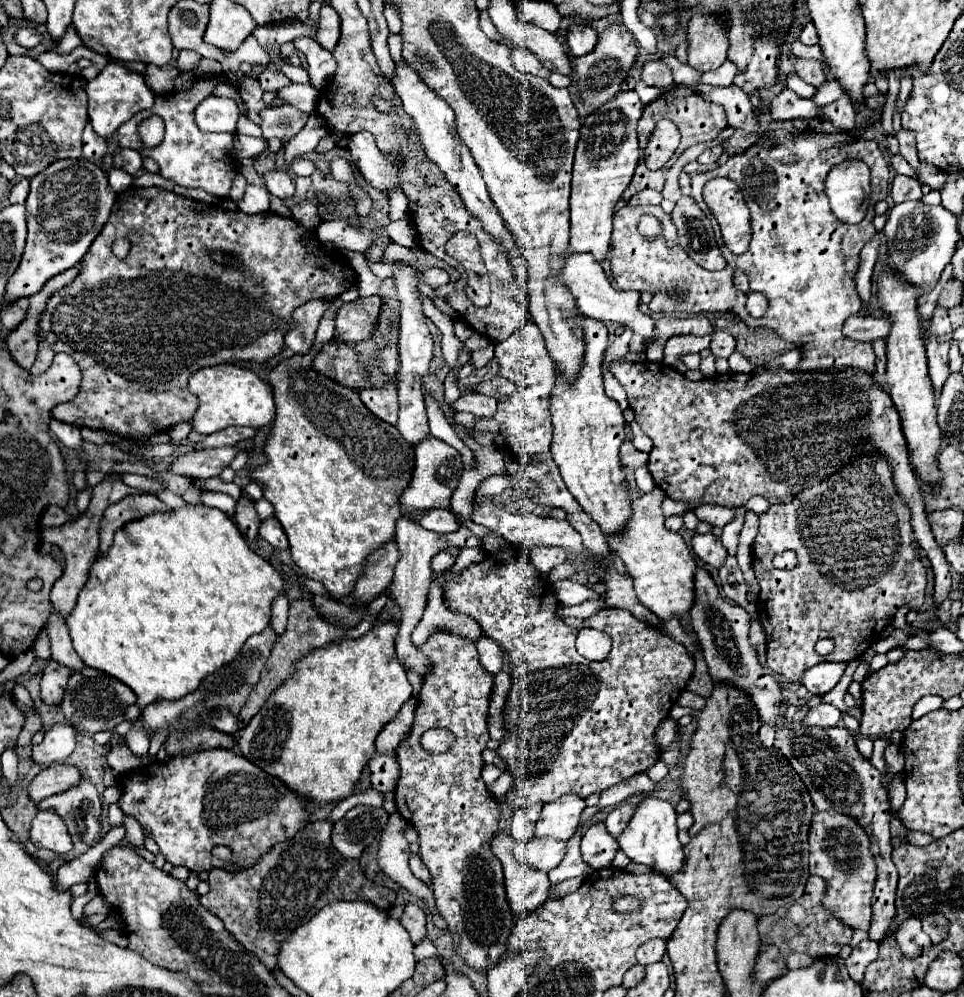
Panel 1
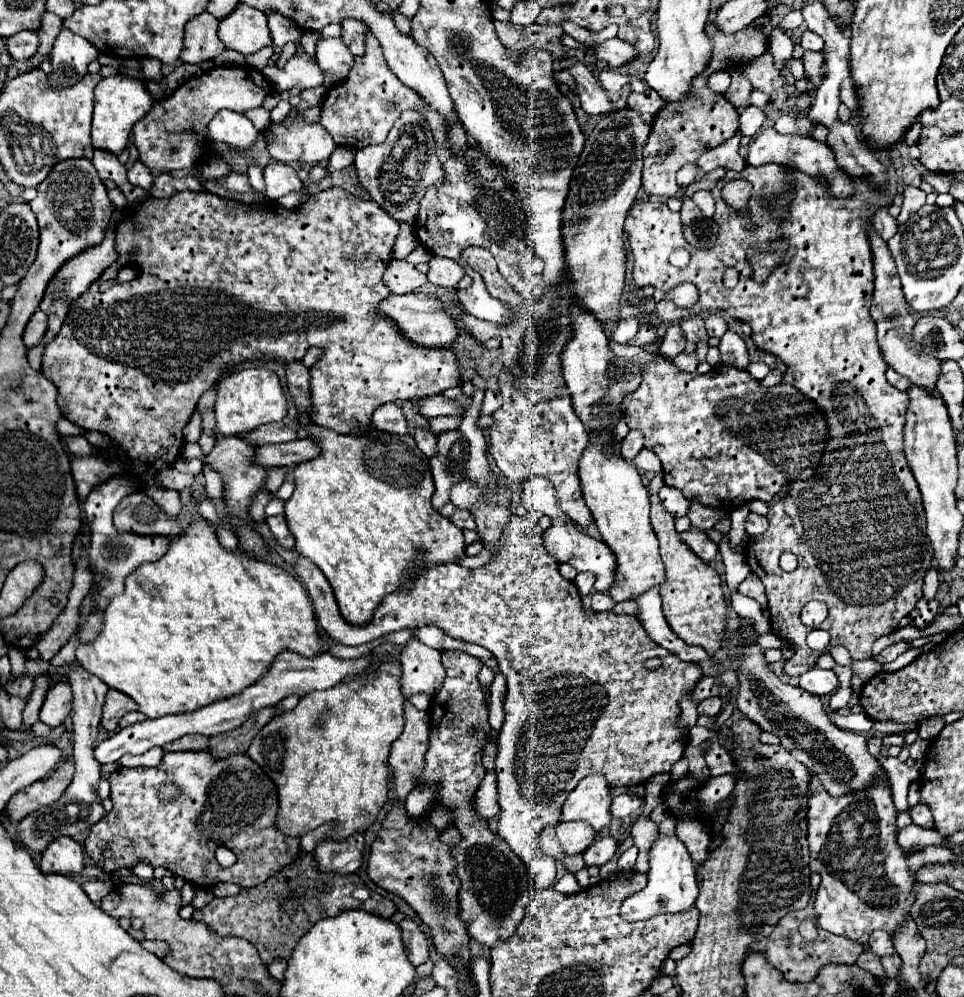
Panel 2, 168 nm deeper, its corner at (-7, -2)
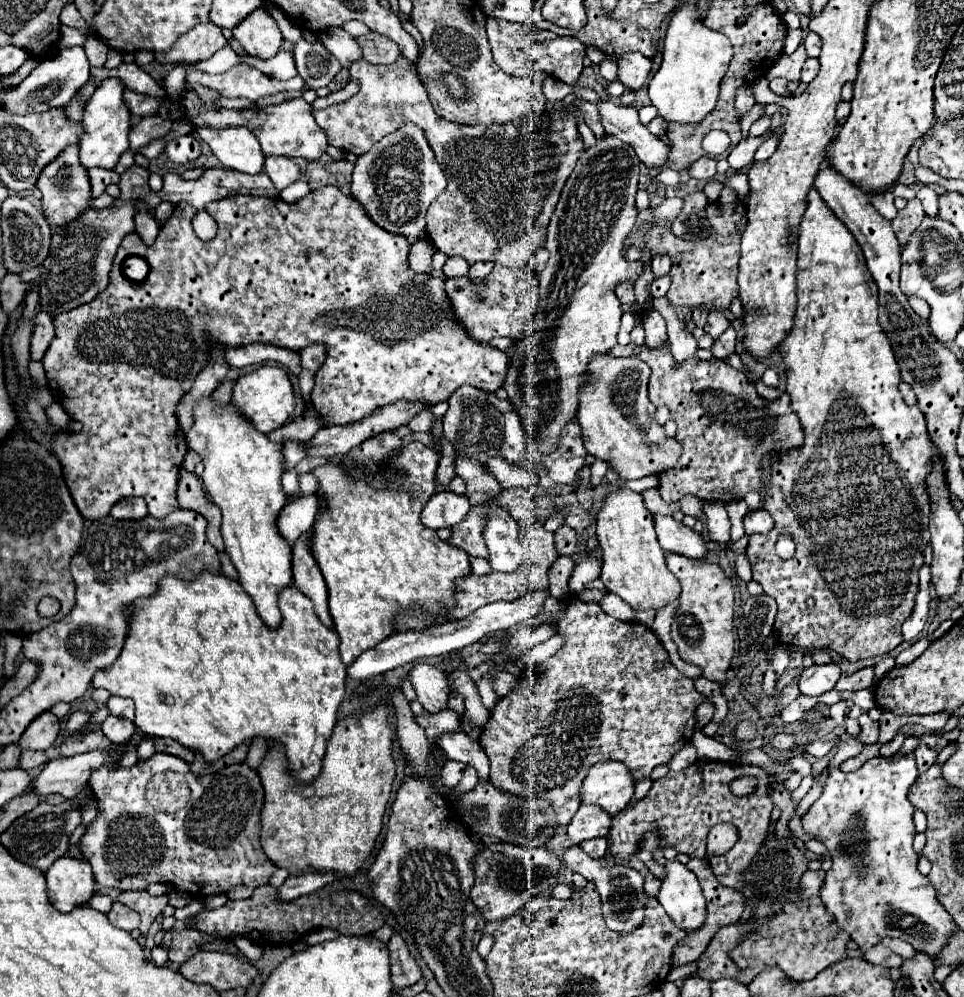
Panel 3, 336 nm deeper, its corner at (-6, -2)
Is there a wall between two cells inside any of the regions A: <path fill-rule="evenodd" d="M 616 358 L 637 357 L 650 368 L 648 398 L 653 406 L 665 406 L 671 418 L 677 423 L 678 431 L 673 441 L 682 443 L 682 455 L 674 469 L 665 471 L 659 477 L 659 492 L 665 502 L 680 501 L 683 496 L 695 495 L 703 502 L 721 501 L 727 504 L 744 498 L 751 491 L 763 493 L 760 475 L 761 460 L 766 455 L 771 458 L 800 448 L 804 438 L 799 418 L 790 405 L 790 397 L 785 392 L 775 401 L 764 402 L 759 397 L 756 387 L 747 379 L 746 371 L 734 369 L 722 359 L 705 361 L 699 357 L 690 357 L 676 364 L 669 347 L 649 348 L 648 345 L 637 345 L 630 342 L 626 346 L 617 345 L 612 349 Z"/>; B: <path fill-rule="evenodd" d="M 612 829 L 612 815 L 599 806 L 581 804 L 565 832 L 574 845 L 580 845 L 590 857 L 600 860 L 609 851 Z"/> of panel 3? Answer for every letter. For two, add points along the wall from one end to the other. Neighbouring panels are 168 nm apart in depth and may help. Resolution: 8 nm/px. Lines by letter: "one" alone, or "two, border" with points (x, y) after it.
A: one
B: two, border (608, 837), (586, 838), (580, 844)

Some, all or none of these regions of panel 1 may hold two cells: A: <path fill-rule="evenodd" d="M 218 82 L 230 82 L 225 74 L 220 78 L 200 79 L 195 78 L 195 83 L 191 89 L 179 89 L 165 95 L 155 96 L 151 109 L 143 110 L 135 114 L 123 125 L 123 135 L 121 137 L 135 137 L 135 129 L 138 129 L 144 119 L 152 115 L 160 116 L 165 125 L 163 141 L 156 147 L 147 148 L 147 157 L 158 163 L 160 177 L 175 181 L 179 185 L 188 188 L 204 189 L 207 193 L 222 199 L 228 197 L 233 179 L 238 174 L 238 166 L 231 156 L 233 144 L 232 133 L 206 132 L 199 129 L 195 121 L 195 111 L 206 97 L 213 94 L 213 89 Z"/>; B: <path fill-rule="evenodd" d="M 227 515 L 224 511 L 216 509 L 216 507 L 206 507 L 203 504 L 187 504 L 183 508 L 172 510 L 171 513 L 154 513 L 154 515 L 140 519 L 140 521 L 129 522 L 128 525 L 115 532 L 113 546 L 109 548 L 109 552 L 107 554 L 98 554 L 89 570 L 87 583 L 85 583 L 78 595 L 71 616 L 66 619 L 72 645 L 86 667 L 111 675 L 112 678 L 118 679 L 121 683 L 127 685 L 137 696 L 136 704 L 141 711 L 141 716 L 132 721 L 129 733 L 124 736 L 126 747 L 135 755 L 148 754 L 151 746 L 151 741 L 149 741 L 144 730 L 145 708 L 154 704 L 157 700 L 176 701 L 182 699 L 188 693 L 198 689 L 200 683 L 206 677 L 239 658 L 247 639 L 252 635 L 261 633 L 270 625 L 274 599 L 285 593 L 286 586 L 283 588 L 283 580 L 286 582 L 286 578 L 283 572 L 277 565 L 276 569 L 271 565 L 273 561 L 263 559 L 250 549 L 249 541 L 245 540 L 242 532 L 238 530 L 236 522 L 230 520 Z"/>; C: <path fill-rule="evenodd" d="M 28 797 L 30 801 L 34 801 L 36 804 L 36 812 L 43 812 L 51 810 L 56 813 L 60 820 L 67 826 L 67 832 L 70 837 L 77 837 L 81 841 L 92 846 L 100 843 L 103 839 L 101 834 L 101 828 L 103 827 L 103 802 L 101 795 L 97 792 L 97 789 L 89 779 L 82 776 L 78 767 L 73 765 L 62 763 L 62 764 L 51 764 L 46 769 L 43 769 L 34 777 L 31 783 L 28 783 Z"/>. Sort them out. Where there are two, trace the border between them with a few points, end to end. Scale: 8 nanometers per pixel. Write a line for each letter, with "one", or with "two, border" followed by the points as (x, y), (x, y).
A: one
B: one
C: two, border (82, 776), (77, 784), (51, 796), (46, 796), (36, 804)

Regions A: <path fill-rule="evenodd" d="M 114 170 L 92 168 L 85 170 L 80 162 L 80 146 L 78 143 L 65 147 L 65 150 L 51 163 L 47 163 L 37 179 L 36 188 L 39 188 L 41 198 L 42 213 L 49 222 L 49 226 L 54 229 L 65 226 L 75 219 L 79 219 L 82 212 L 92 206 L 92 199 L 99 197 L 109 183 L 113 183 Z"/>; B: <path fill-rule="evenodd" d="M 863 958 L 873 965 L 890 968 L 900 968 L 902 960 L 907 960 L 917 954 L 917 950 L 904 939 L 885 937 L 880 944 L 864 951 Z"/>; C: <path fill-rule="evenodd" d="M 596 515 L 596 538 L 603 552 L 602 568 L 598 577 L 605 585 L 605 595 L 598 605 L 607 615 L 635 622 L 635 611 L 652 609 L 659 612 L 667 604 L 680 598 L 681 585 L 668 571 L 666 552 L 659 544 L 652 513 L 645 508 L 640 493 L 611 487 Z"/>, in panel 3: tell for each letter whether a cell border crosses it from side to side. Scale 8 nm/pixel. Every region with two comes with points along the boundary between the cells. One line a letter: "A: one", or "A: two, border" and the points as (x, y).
A: two, border (87, 170), (90, 196), (92, 198)
B: two, border (880, 944), (884, 944), (902, 959)
C: two, border (605, 591), (617, 594), (635, 610)

